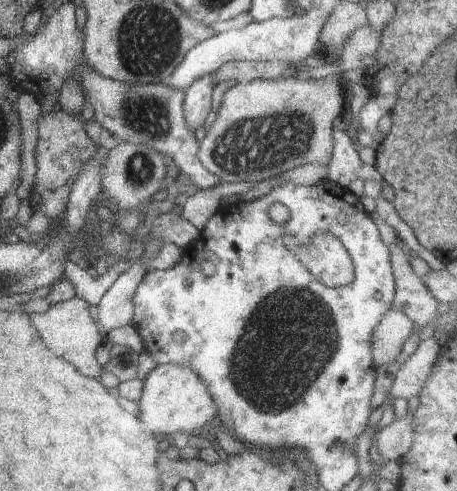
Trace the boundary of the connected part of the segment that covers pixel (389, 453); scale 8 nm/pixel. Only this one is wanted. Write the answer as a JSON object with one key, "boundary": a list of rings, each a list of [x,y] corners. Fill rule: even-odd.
{"boundary":[[[408,413],[403,419],[387,418],[375,436],[379,455],[384,463],[392,460],[400,462],[410,450],[413,437],[413,414]]]}

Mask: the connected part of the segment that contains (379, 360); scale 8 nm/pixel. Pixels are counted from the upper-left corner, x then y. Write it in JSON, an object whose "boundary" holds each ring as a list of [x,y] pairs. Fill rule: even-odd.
{"boundary":[[[391,308],[377,324],[372,337],[371,353],[376,366],[394,362],[414,329],[412,320],[403,312]]]}

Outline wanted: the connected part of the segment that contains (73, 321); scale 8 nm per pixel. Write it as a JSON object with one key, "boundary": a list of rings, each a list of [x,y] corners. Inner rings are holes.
{"boundary":[[[75,296],[53,304],[43,313],[32,313],[29,316],[32,318],[34,328],[40,332],[40,340],[48,346],[48,350],[52,350],[56,356],[72,362],[80,370],[80,374],[96,378],[96,376],[100,376],[103,366],[96,362],[94,354],[96,348],[105,342],[105,339],[100,337],[98,327],[90,317],[88,307],[89,304],[84,299]]]}

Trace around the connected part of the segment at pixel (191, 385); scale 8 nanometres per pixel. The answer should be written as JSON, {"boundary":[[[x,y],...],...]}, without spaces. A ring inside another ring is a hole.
{"boundary":[[[168,363],[158,365],[143,378],[140,398],[137,400],[139,413],[136,415],[156,440],[158,436],[172,442],[172,434],[191,434],[195,428],[202,428],[215,417],[215,402],[203,380],[188,367]]]}

